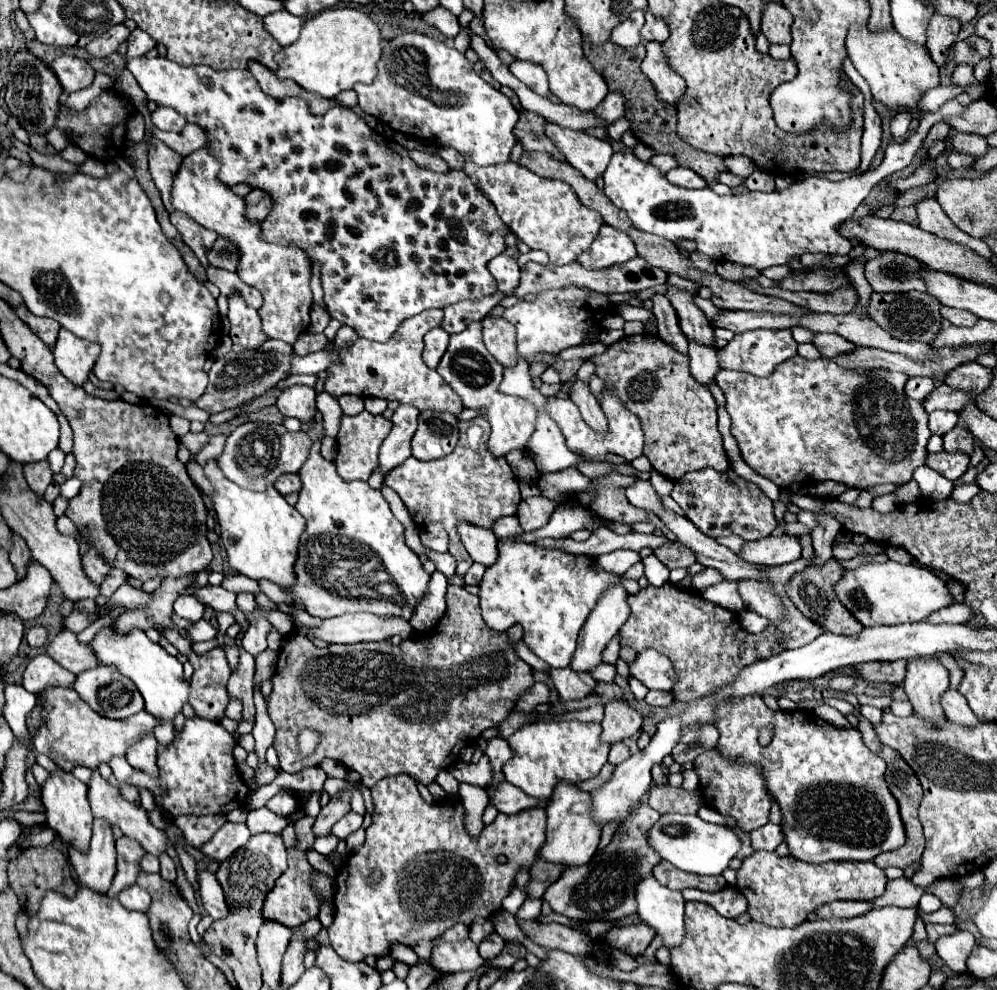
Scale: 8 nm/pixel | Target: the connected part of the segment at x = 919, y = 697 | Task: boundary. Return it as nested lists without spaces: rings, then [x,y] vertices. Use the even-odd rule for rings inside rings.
[[[911,658],[907,664],[907,678],[903,688],[909,702],[913,704],[915,716],[933,726],[945,720],[945,712],[939,700],[949,688],[949,672],[941,662],[929,658]]]

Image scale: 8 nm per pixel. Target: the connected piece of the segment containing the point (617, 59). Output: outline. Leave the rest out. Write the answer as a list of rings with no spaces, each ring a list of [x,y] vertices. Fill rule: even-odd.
[[[583,42],[583,52],[585,52],[587,60],[593,64],[593,68],[603,76],[609,90],[611,92],[619,90],[621,96],[625,98],[625,118],[631,122],[631,132],[639,142],[651,146],[657,154],[673,154],[677,158],[679,166],[695,170],[709,184],[717,182],[717,174],[727,170],[723,164],[723,158],[695,150],[693,146],[689,146],[685,140],[679,138],[679,134],[675,132],[677,110],[671,108],[669,104],[659,104],[659,100],[655,100],[655,90],[651,88],[651,82],[643,76],[641,68],[639,68],[643,62],[643,56],[645,56],[643,44],[639,44],[635,48],[623,48],[623,46],[617,46],[613,42],[607,42],[601,48],[591,48],[591,44]]]

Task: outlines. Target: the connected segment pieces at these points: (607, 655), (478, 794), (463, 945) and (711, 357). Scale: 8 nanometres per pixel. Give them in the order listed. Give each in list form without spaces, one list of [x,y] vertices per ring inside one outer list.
[[[615,636],[615,640],[611,640],[611,646],[605,648],[605,652],[603,652],[603,662],[615,664],[617,658],[619,658],[619,636]]]
[[[461,782],[459,784],[459,796],[461,796],[463,810],[465,810],[463,822],[465,822],[467,834],[469,836],[479,836],[481,830],[483,830],[481,816],[483,816],[485,806],[489,804],[489,794],[487,794],[485,788],[477,788],[477,786]]]
[[[443,938],[435,940],[431,966],[439,968],[439,972],[461,972],[461,970],[475,970],[483,966],[485,960],[479,958],[477,944],[473,944],[469,938],[463,942],[445,942]]]
[[[691,344],[689,346],[689,358],[691,358],[693,378],[703,386],[713,384],[715,374],[719,372],[717,350],[715,348],[703,348],[701,344]]]

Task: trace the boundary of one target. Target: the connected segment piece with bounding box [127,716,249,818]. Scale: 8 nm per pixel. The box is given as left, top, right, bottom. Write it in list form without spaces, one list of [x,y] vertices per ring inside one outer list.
[[[189,718],[183,724],[183,730],[175,736],[169,746],[157,746],[157,768],[159,776],[151,778],[140,770],[133,770],[129,776],[129,784],[138,790],[146,788],[153,794],[157,806],[169,812],[173,818],[191,814],[191,816],[207,816],[207,814],[227,814],[235,808],[243,808],[249,796],[247,784],[241,780],[233,748],[235,738],[219,724],[205,718]]]

